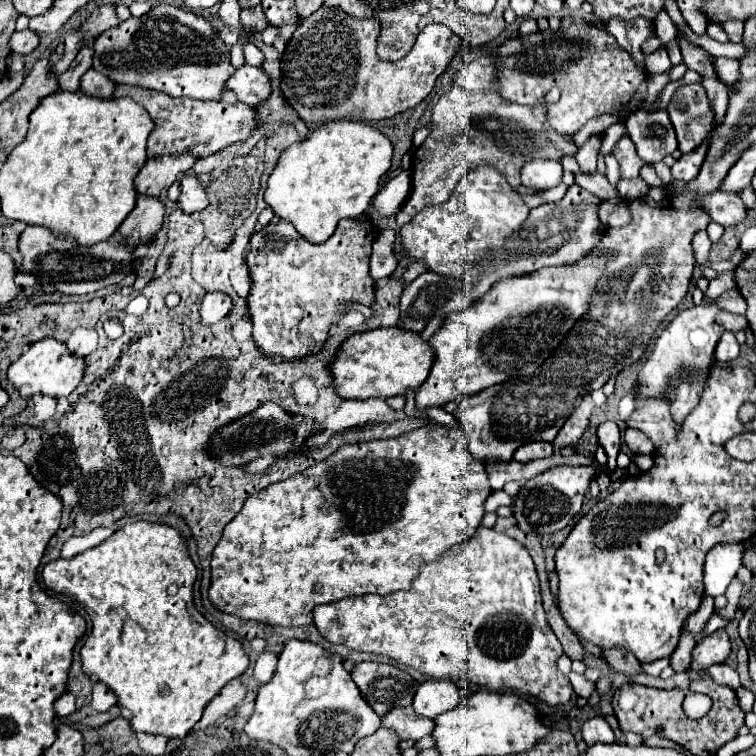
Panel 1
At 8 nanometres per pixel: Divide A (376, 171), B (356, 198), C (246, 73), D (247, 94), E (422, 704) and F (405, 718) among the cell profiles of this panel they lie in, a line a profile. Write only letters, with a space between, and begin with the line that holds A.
A B
C D
E
F

